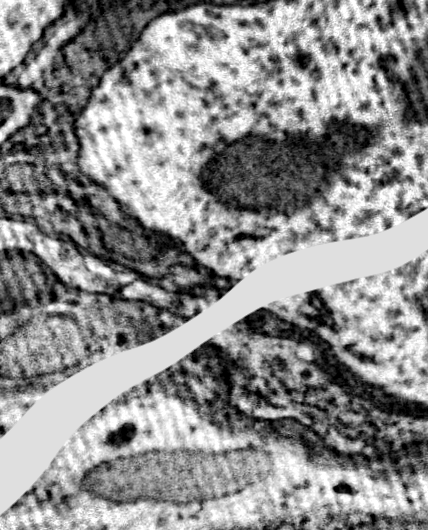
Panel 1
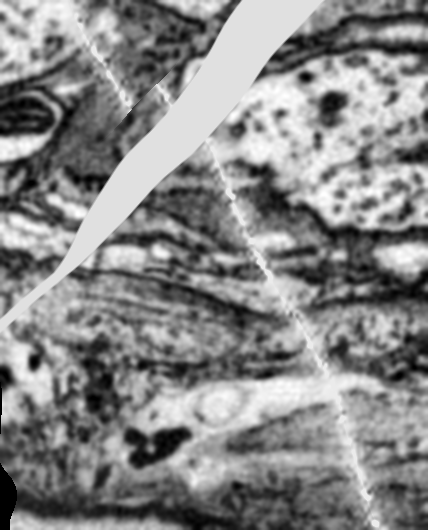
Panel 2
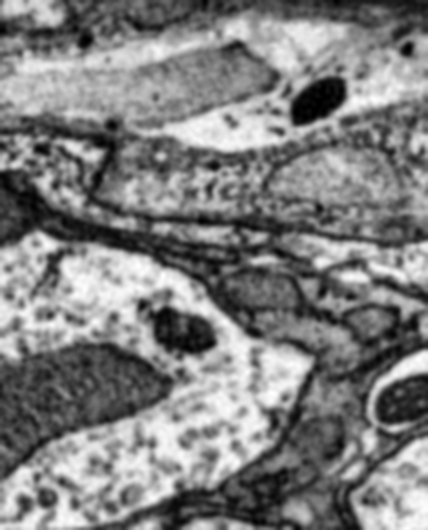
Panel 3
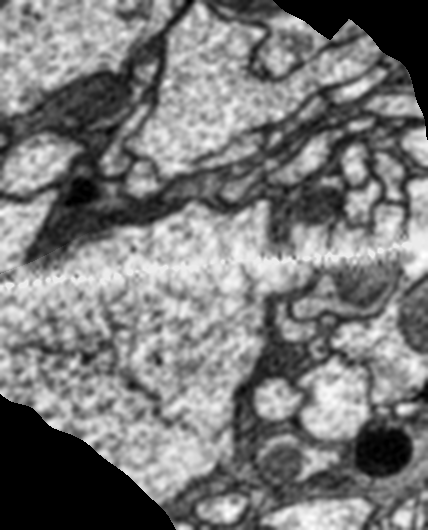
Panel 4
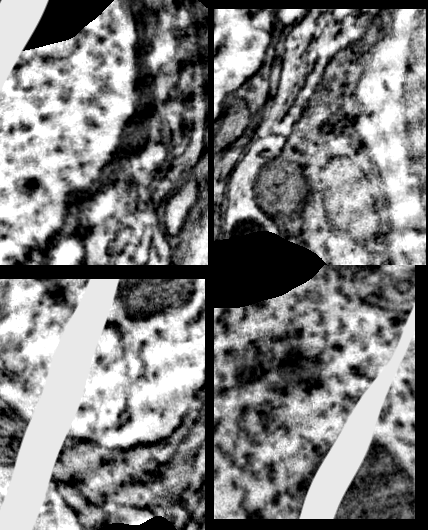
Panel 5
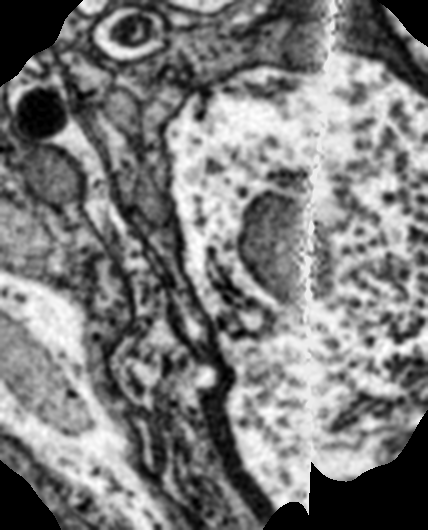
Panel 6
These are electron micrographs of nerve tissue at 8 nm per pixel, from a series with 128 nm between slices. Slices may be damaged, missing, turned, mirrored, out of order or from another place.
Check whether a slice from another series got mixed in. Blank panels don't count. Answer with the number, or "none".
4

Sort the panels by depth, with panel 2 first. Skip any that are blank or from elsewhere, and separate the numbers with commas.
2, 3, 1, 6, 5

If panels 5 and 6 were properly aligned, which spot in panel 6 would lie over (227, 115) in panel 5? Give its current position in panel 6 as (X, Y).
(148, 197)

